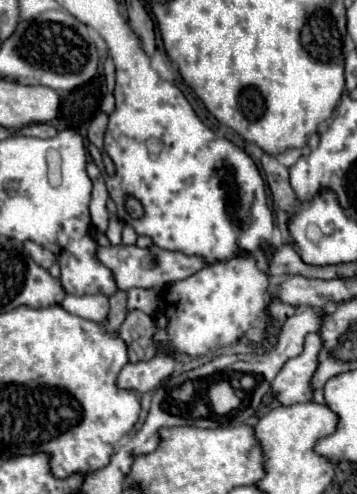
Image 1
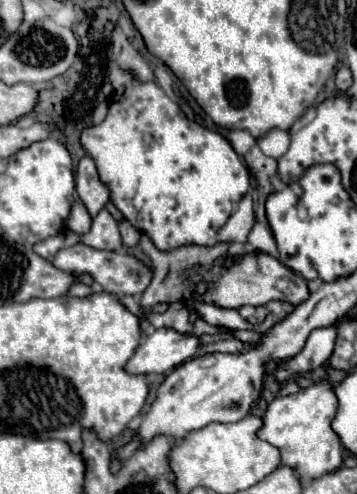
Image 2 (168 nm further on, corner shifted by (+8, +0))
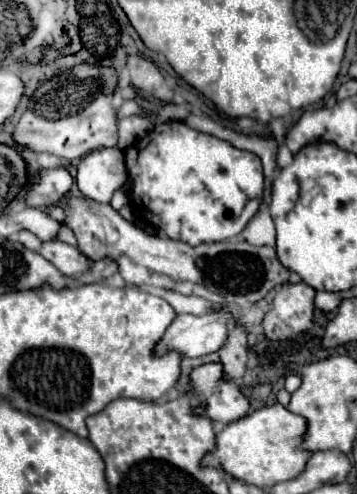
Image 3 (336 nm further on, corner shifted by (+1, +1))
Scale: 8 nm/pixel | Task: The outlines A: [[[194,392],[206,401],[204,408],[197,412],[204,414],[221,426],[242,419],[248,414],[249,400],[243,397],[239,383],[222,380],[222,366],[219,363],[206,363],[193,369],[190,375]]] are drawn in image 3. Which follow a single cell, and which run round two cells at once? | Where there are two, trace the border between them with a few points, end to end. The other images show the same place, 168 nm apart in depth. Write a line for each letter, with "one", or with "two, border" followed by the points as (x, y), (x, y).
A: one

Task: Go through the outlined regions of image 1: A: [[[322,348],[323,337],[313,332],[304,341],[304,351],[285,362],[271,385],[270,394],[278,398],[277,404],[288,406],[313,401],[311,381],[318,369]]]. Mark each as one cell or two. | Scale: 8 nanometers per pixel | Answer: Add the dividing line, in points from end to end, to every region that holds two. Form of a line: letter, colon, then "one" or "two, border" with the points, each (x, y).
A: one

